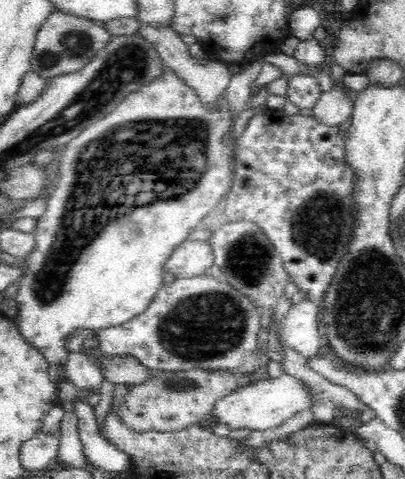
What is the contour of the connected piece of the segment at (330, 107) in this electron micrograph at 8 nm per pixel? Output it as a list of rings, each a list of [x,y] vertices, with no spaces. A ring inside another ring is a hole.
[[[339,83],[329,90],[323,92],[312,107],[313,117],[322,124],[338,127],[352,116],[354,106],[354,94],[350,96],[347,89]]]

